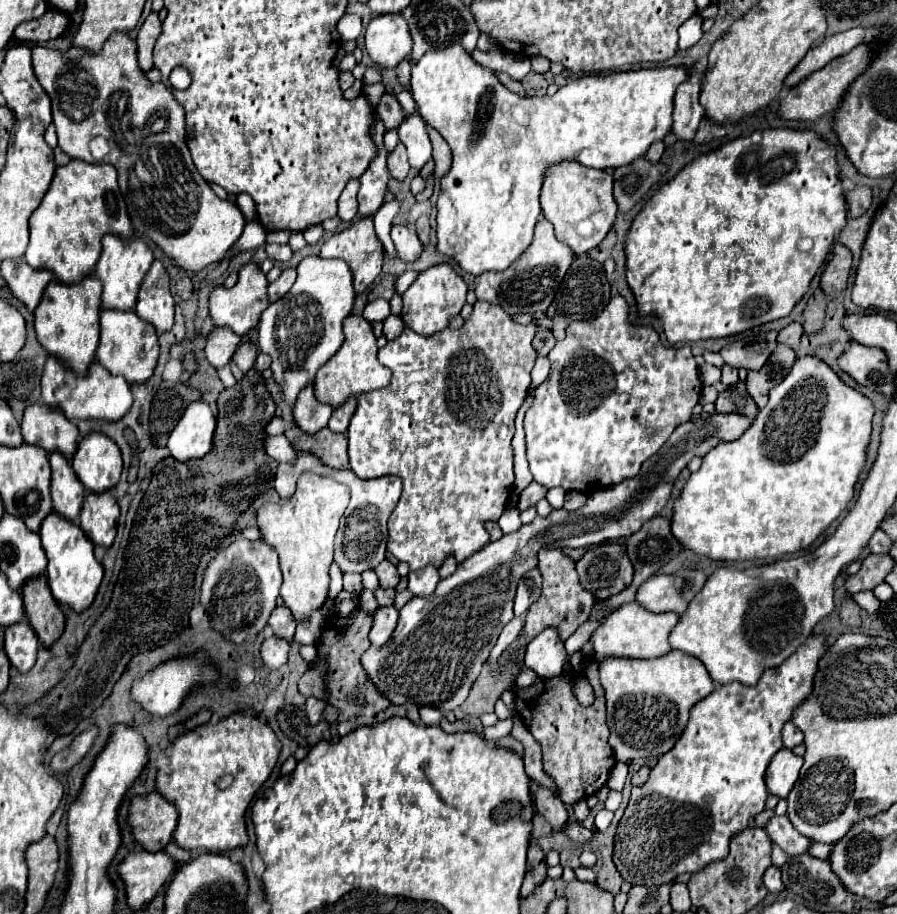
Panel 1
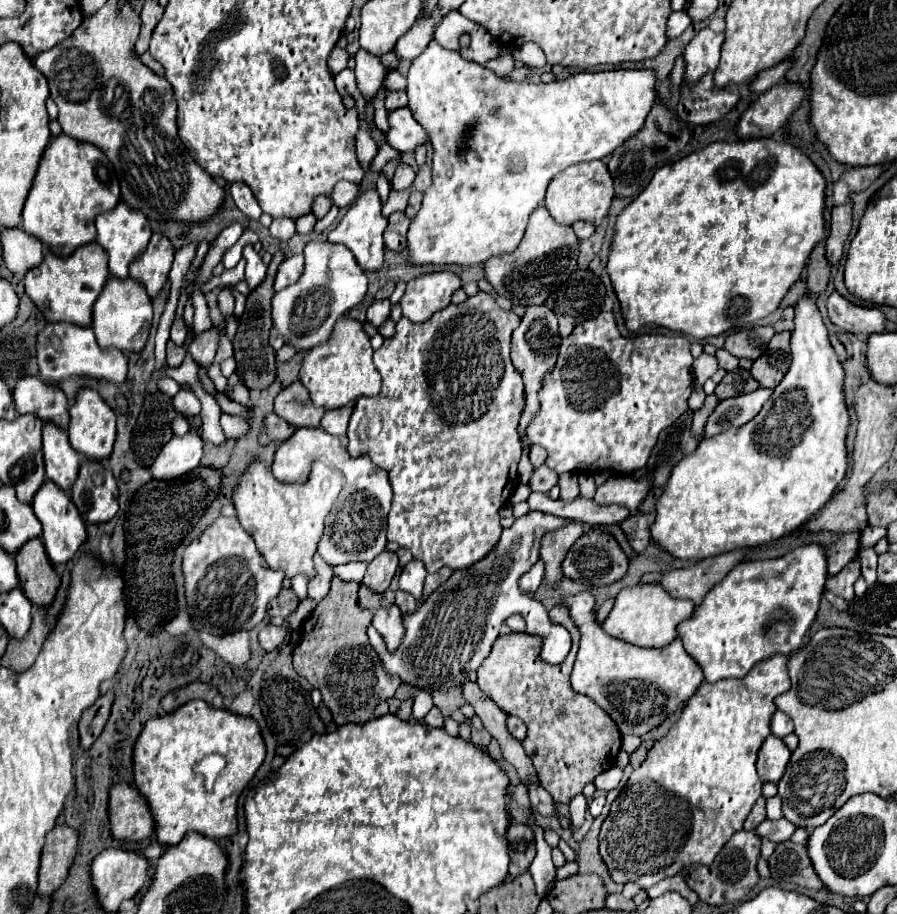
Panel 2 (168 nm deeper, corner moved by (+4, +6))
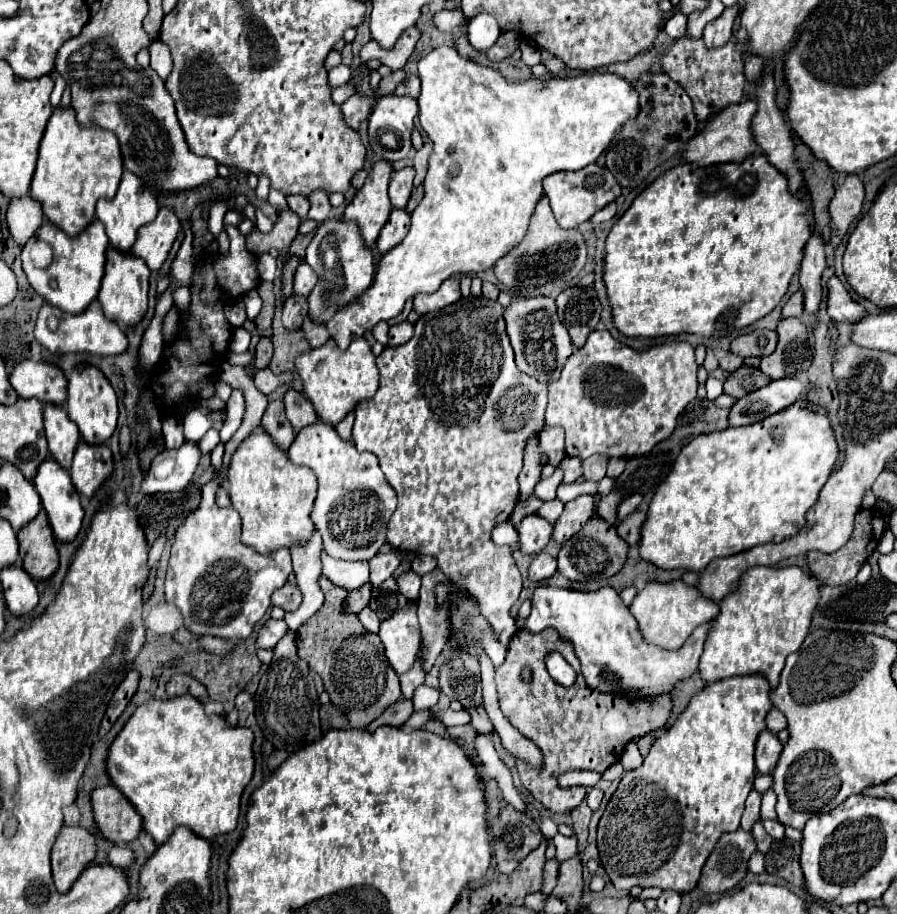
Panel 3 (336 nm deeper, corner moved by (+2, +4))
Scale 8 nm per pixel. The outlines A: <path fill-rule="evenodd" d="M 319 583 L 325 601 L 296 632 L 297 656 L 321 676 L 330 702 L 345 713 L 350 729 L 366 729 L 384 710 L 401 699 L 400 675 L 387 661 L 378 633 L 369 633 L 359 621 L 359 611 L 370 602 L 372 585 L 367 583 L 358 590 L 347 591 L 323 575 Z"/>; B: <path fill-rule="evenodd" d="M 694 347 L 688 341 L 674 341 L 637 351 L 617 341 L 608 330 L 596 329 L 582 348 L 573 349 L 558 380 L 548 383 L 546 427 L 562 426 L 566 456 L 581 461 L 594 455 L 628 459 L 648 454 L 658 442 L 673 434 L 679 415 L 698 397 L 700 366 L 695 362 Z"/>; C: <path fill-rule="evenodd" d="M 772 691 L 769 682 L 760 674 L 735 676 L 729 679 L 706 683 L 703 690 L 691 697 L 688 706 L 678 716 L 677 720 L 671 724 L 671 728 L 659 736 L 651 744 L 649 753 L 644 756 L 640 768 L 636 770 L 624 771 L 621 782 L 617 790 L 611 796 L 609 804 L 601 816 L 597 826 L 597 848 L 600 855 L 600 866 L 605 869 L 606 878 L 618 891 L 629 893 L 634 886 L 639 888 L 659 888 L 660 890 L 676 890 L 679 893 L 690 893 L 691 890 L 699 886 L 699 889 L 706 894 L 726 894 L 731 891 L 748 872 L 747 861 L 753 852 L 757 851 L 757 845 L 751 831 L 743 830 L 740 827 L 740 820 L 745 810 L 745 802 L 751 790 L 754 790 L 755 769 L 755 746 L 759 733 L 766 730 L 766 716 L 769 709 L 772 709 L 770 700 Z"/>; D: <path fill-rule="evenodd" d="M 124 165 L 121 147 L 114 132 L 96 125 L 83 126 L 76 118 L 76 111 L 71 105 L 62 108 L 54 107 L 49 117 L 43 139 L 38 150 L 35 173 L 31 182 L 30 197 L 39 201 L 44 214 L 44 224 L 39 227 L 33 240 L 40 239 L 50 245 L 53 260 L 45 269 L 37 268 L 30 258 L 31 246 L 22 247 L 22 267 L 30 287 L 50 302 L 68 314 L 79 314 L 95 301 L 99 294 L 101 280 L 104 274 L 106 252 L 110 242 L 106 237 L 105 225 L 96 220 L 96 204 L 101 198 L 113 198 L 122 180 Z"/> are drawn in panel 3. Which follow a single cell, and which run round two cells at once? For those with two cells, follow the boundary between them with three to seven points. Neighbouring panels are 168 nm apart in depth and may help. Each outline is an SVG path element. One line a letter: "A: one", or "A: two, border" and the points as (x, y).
A: two, border (348, 591), (344, 597), (343, 609), (357, 613)
B: one
C: two, border (739, 826), (733, 831), (725, 831), (716, 840), (702, 865), (698, 885)
D: two, border (95, 218), (75, 236), (71, 236), (55, 224), (45, 220)

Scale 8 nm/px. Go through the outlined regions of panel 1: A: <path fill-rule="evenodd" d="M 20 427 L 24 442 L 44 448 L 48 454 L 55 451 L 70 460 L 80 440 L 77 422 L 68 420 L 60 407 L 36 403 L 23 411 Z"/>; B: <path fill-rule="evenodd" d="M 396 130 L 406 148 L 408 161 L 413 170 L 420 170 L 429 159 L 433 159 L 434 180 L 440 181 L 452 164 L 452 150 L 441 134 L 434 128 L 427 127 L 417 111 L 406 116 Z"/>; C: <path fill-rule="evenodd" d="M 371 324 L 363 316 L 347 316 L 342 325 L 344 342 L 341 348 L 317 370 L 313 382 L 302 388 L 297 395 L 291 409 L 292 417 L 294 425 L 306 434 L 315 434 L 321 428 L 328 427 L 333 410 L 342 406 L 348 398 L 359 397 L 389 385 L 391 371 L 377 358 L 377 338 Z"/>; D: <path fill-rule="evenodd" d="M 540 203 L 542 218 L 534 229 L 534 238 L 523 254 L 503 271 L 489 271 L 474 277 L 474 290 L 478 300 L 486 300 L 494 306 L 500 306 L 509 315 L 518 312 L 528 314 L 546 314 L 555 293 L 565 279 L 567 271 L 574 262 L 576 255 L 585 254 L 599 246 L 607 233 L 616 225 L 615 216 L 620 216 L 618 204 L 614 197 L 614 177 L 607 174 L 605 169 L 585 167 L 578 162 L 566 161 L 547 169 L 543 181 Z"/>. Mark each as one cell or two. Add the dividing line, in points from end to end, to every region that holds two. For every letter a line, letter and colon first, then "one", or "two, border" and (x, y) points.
A: one
B: two, border (427, 127), (426, 131), (431, 145), (432, 158)
C: two, border (312, 383), (314, 396), (323, 403), (329, 403), (334, 408)
D: two, border (542, 218), (545, 218), (553, 227), (554, 235), (576, 254)

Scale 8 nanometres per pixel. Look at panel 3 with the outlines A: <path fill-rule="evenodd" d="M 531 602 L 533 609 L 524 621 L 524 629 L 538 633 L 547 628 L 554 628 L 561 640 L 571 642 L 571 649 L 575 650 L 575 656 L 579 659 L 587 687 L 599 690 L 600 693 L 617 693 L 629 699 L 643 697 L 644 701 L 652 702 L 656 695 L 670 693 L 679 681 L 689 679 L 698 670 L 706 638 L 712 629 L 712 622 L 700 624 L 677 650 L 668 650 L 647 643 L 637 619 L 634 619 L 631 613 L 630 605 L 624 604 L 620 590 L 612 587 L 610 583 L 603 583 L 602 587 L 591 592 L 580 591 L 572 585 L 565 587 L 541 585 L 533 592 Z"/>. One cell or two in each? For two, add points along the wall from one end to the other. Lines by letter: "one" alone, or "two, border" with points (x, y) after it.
A: one

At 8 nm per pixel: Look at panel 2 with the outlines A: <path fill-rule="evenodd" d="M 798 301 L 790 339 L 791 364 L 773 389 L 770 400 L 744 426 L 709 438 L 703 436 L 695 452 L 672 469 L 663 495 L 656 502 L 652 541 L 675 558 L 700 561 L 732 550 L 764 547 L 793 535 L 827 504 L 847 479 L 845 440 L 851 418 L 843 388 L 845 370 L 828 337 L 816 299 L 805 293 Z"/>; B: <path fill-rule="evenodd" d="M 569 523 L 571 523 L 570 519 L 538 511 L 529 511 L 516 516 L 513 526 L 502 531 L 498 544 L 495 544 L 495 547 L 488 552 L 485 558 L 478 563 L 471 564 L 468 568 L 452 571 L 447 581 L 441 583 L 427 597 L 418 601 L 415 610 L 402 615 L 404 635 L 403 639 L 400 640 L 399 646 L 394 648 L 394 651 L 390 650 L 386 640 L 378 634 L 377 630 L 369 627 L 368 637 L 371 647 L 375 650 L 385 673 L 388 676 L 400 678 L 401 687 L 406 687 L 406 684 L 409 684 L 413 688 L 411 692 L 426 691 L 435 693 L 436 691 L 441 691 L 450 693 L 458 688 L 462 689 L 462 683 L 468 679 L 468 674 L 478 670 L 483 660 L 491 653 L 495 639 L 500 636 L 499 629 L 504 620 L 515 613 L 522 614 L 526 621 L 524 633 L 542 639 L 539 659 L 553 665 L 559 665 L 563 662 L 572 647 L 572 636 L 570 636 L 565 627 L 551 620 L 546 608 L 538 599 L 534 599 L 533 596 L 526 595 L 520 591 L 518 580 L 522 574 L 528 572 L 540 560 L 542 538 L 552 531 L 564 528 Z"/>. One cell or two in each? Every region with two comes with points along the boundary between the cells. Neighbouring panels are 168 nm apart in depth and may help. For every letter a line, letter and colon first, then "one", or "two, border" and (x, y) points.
A: one
B: one

